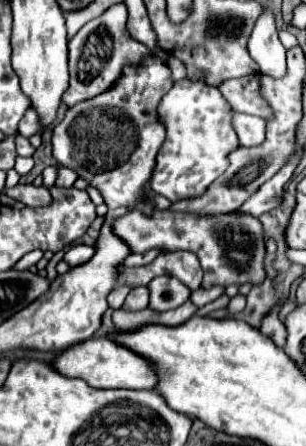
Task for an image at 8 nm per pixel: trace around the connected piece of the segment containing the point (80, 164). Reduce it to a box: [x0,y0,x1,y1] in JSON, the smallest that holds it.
[54,55,174,213]

